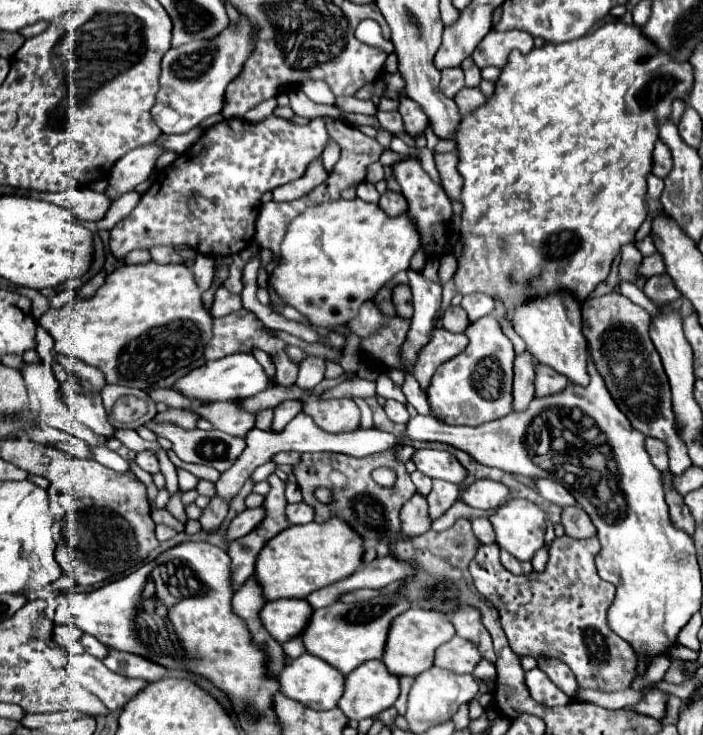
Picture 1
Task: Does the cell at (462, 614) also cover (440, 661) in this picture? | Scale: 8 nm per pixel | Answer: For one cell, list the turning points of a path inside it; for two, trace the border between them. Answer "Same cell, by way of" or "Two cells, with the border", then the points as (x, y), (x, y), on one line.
Two cells, with the border (456, 634), (467, 641), (472, 641), (478, 647), (478, 652), (481, 652), (484, 660)

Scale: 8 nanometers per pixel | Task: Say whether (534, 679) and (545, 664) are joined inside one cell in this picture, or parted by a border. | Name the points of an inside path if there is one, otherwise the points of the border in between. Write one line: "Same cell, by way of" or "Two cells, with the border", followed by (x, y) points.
Two cells, with the border (538, 667), (572, 700)

